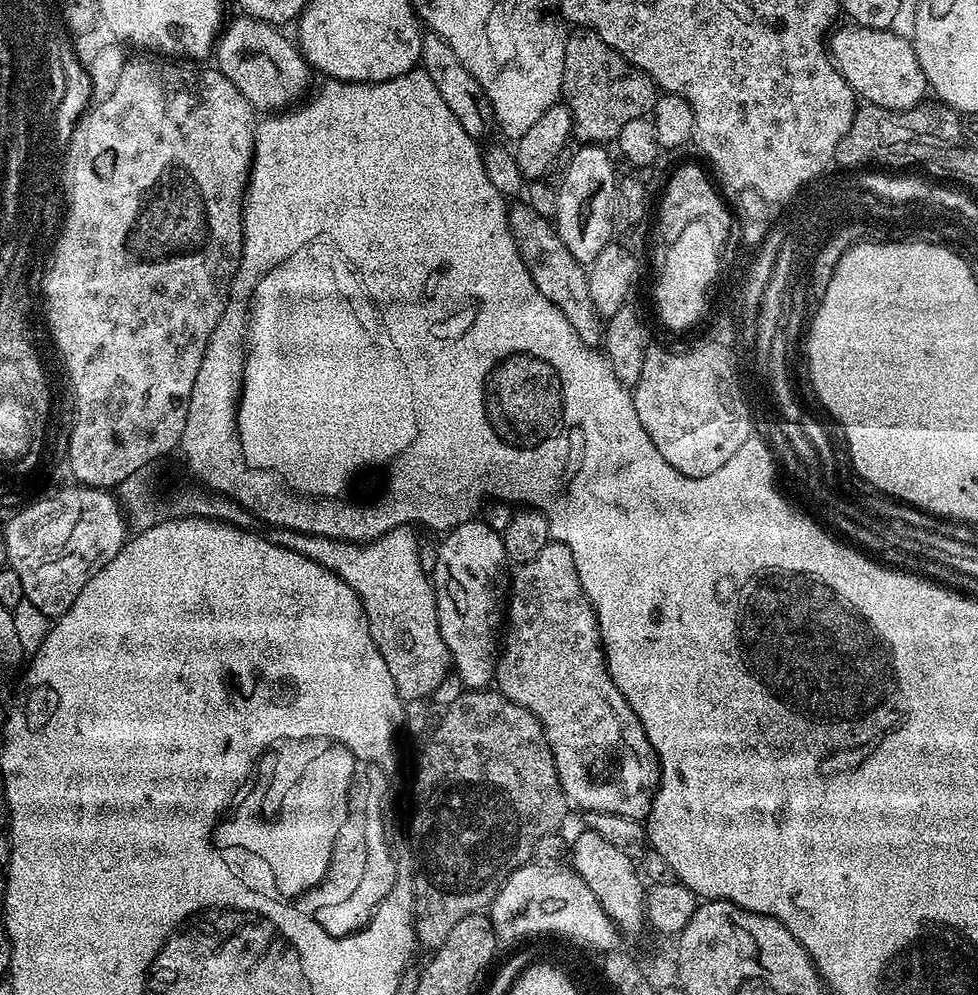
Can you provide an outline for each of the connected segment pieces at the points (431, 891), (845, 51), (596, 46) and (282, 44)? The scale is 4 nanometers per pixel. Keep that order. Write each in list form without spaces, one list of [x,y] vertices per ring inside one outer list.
[[[464,690],[461,696],[444,712],[444,717],[435,721],[430,735],[423,741],[424,749],[416,760],[416,781],[412,784],[412,832],[410,828],[410,851],[414,861],[414,891],[416,893],[416,938],[421,949],[435,950],[446,942],[450,930],[475,912],[484,912],[491,905],[496,892],[504,884],[506,877],[516,868],[529,863],[533,859],[536,843],[542,834],[555,832],[561,826],[560,823],[568,816],[570,801],[564,795],[558,770],[554,766],[552,751],[548,745],[548,739],[544,733],[544,727],[538,722],[530,710],[510,702],[499,690]]]
[[[851,22],[845,25],[845,28],[837,27],[827,37],[828,54],[861,101],[901,112],[925,99],[924,92],[929,91],[928,79],[922,74],[922,66],[918,66],[918,54],[913,50],[911,40],[886,28],[867,28]]]
[[[595,38],[589,40],[564,41],[564,73],[560,87],[563,103],[568,105],[572,115],[572,136],[580,139],[581,145],[598,144],[607,145],[615,141],[616,135],[630,122],[630,118],[642,118],[651,113],[656,105],[658,89],[656,83],[650,79],[638,66],[634,66],[622,54],[618,54],[606,42]]]
[[[240,14],[237,17],[237,20],[229,19],[216,37],[215,67],[223,76],[230,78],[230,82],[238,86],[242,98],[261,113],[275,114],[293,107],[309,91],[308,61],[299,47],[280,33],[283,31],[277,25],[256,20],[253,16]]]

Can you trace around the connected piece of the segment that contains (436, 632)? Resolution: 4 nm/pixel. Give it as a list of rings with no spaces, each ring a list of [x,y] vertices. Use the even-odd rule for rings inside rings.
[[[401,526],[382,534],[376,540],[363,544],[354,544],[346,540],[331,540],[329,536],[304,535],[289,528],[273,528],[271,540],[286,550],[295,550],[302,558],[310,558],[326,570],[330,570],[350,590],[358,594],[364,607],[364,613],[370,626],[370,634],[374,646],[378,646],[378,654],[386,658],[386,666],[390,670],[390,678],[394,678],[394,686],[398,690],[401,701],[423,700],[431,697],[431,692],[440,688],[440,683],[450,676],[450,657],[448,647],[438,626],[438,610],[436,609],[436,590],[432,586],[426,564],[420,561],[420,548],[416,545],[416,536],[411,527]]]

